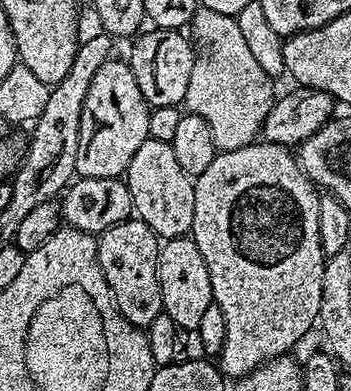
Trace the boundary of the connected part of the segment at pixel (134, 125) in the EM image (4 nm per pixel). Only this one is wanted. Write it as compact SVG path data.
M117 58L108 59L98 66L98 74L90 81L90 90L86 90L86 102L82 102L82 122L78 126L78 162L76 176L80 178L120 178L127 173L130 158L138 154L138 146L149 140L148 114L150 106L138 90L138 78L134 78L131 63L124 64Z

